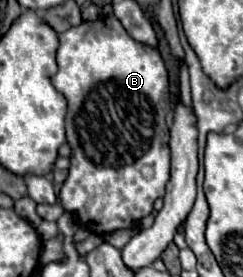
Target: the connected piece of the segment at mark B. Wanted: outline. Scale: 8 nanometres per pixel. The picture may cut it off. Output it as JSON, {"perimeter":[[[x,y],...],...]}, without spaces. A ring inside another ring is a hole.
{"perimeter":[[[117,17],[83,21],[61,33],[59,41],[59,71],[53,75],[53,85],[69,103],[65,131],[71,147],[69,175],[59,191],[59,203],[91,233],[103,235],[117,229],[131,229],[131,223],[141,221],[153,211],[155,199],[165,195],[169,181],[169,127],[165,119],[171,109],[171,99],[163,57],[159,49],[137,43],[125,27],[121,27]]]}

